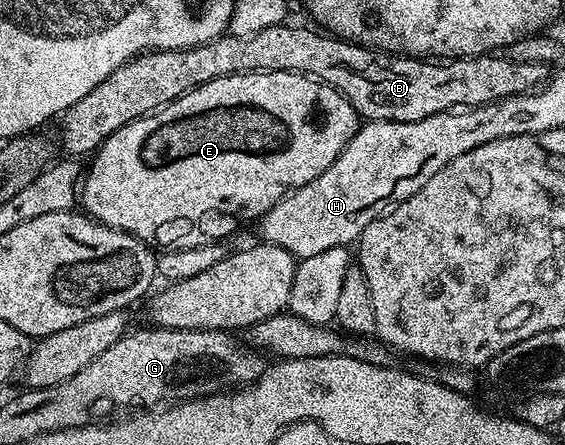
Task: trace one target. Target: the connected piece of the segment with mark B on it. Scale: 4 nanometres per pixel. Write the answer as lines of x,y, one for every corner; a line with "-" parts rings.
282,24
272,26
263,32
259,32
250,38
234,38
232,36
222,36
216,42
208,42
202,46
192,46
189,50
155,50
138,55
136,58
124,62
118,70
111,72
111,76
107,76
107,80
103,80
91,92
87,92
87,96
83,96
83,100
74,102
72,106
66,109
61,122
61,142
70,150
70,155
81,156
77,154
92,155
97,147
105,141
106,138
117,133
119,128
123,128
129,122
133,122
136,118
144,118
147,114
152,114
154,110
159,110
163,106
169,105
175,99
184,96
188,90
194,86
202,86
216,78
226,78
232,74
256,74
258,72
268,72
270,70
282,70
283,72
291,72
292,74
303,74
307,78
316,78
317,81
325,83
326,86
332,86
343,95
346,100
353,105
357,110
358,115
362,119
370,122
410,122
411,120
423,120
427,116
435,116
446,112
456,111
458,108
472,108
474,106
485,106
489,102
502,102
504,98
511,98
516,94
528,94
536,91
538,87
546,81
546,67
539,64
523,64
522,62
513,62
508,56
478,56
476,58
454,58
452,60
437,61
437,60
422,60
412,56
398,56
395,54
386,54
380,50
370,50
367,46
358,46
356,42
346,42
344,38
335,38
325,32
318,32
316,29
304,30
301,26
289,26
290,24

